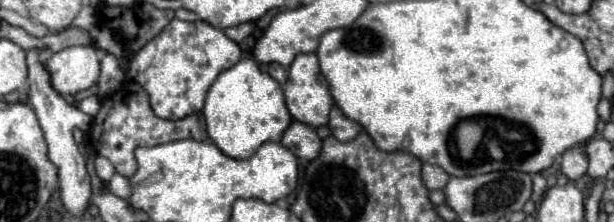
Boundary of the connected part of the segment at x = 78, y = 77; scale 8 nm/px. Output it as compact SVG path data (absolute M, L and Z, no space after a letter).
M91 45L67 47L53 53L45 63L51 73L51 83L61 95L75 95L89 89L99 79L99 55Z

